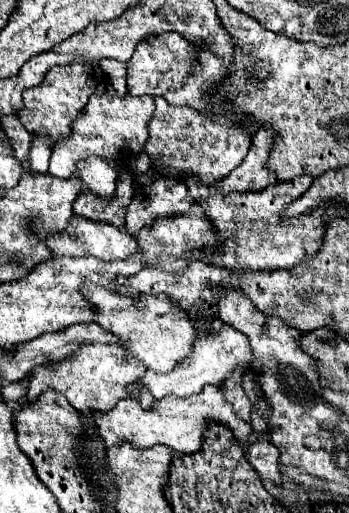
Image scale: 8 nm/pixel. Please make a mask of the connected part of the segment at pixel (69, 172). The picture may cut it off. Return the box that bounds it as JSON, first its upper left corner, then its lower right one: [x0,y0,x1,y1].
[49,82,153,178]

